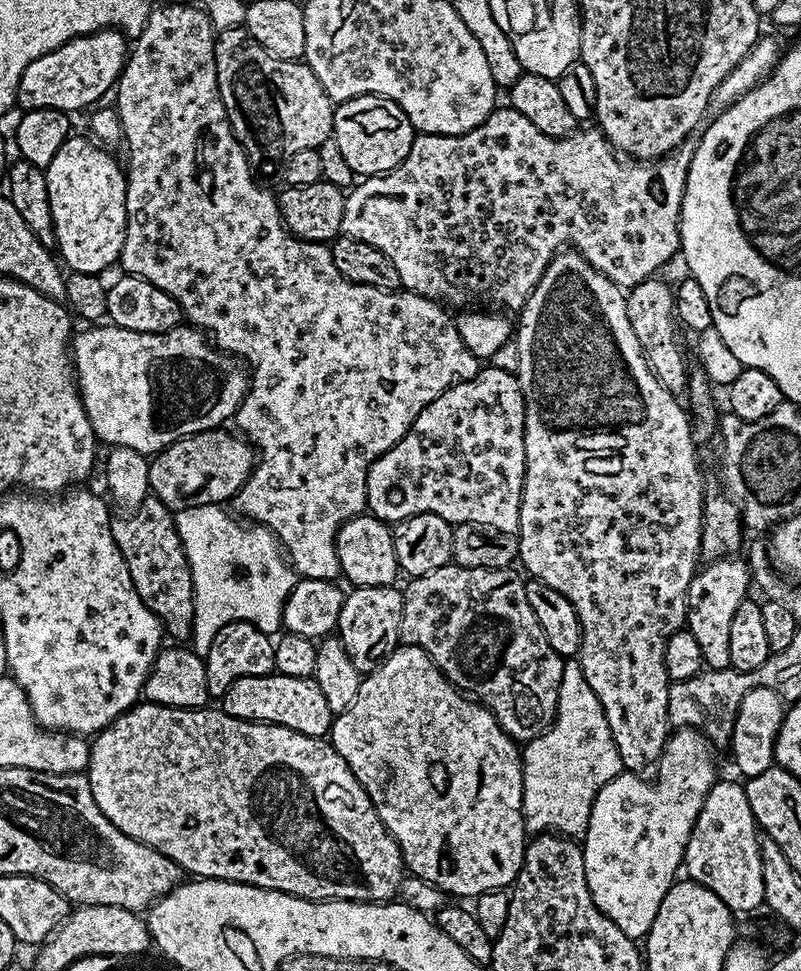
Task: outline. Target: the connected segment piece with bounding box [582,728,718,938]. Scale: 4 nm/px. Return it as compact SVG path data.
M695 728L675 729L669 735L655 769L656 784L644 780L648 778L643 775L624 770L606 782L606 786L602 786L594 798L588 826L582 833L586 882L598 910L602 910L602 914L606 914L606 918L610 918L610 922L622 930L622 934L644 938L647 937L650 926L654 926L658 906L662 906L662 898L666 898L681 871L684 851L694 830L694 822L706 802L706 794L718 779L712 751L713 745L703 732Z

